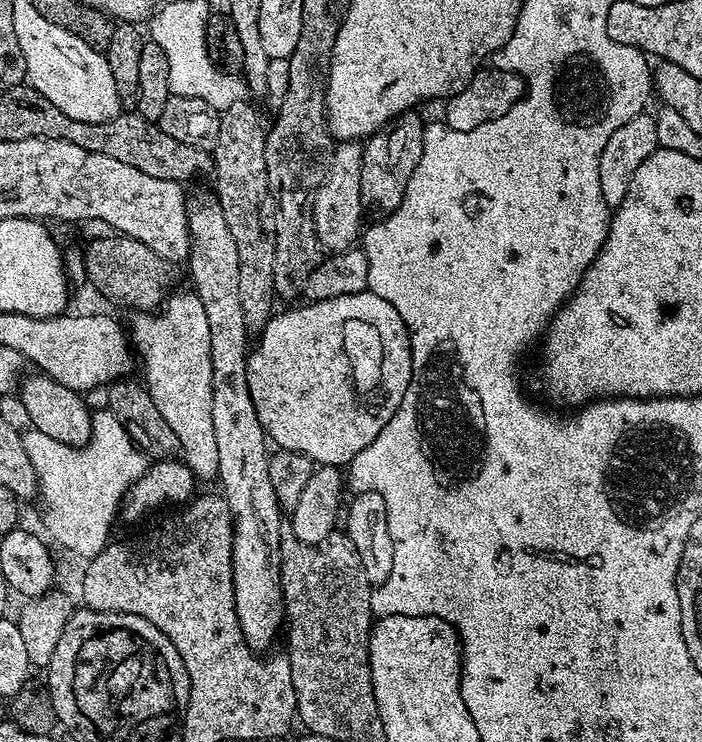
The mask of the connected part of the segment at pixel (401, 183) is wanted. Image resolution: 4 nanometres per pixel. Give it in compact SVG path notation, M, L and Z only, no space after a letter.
M406 110L400 116L393 116L389 119L388 123L381 127L380 131L373 132L371 135L367 137L366 143L364 144L364 157L362 158L362 194L360 197L362 198L362 202L364 203L365 209L369 213L373 212L373 217L383 218L391 214L394 210L398 210L398 206L402 202L402 198L406 194L406 190L410 186L410 178L414 174L414 170L418 166L418 162L422 158L422 142L424 141L424 129L426 127L426 120L423 120L422 117L419 116L419 111L416 110Z

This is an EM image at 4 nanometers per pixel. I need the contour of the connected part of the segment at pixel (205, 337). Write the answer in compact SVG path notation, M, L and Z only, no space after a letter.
M177 291L175 294L169 295L165 299L162 307L155 312L136 312L132 321L127 321L126 328L130 333L130 343L138 353L138 360L144 363L143 383L146 385L150 398L154 398L154 406L158 406L158 411L162 413L162 418L166 418L170 430L174 430L174 434L178 434L178 442L180 443L180 452L182 459L187 464L188 469L196 475L197 481L204 480L215 481L219 477L220 470L218 468L218 441L214 438L214 394L212 393L212 363L210 362L210 318L206 318L206 310L202 306L202 302L197 298L195 291L188 292Z

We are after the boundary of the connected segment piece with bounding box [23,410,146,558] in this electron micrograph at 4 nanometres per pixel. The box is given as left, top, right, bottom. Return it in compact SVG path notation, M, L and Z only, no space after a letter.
M96 410L92 412L92 433L87 442L79 448L56 442L42 430L31 427L23 433L26 455L30 462L34 462L34 474L38 474L40 483L39 499L42 503L42 513L45 524L48 527L48 536L60 543L59 547L66 551L82 554L86 558L97 556L110 542L108 536L112 532L112 523L121 511L124 497L144 473L146 457L137 448L136 444L126 434L122 422L114 418L114 414L107 410Z

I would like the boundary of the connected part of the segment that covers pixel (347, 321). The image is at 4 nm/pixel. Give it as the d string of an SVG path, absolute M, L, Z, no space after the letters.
M371 290L358 294L342 294L342 298L314 300L301 303L301 308L288 308L285 312L277 311L268 319L268 323L259 329L260 341L248 353L248 385L250 398L254 402L254 410L258 414L258 422L264 428L264 434L277 449L288 454L310 458L316 466L347 466L353 458L362 454L378 434L394 418L398 406L402 406L402 398L406 398L406 390L412 385L412 343L408 337L408 327L402 322L398 310L386 302L386 298L378 298Z

